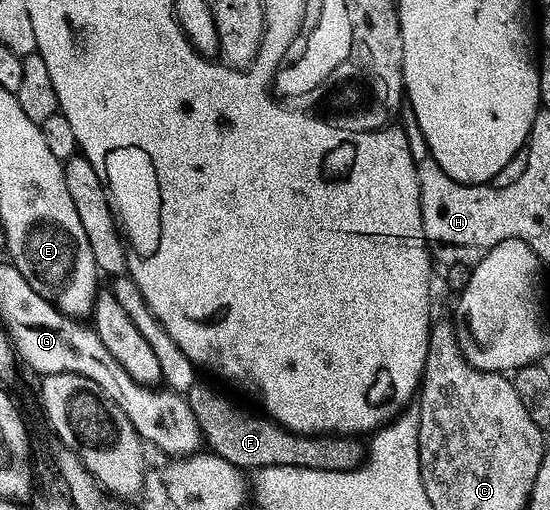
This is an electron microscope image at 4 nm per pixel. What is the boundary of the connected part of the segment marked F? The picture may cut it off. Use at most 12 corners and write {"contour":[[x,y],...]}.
{"contour":[[203,382],[185,395],[208,449],[239,469],[349,471],[356,437],[297,434]]}

